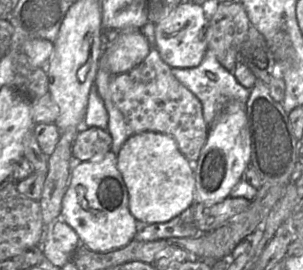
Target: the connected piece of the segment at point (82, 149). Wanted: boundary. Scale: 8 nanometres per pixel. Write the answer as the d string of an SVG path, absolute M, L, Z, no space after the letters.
M81 127L71 147L74 162L101 159L111 151L112 137L107 130Z

